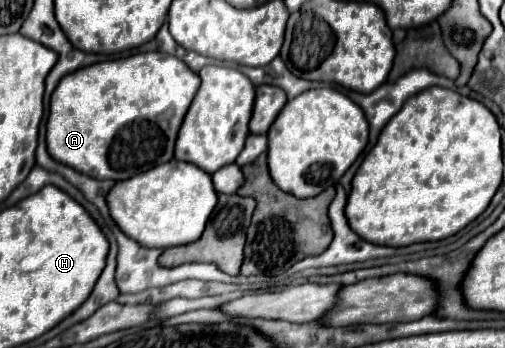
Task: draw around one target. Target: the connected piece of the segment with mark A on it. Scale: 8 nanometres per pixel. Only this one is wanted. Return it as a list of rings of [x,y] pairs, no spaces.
[[[140,52],[66,74],[50,98],[50,116],[46,124],[48,154],[56,162],[98,180],[126,180],[150,170],[152,166],[164,164],[174,158],[174,142],[198,86],[200,78],[196,72],[192,72],[182,60],[170,58],[162,52]]]

